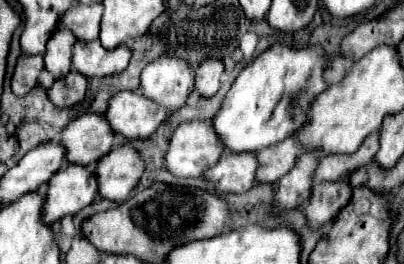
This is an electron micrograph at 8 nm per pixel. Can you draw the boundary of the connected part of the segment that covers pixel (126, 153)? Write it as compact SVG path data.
M130 144L112 148L104 158L98 160L96 168L100 196L114 202L128 200L144 170L146 162L136 148Z

